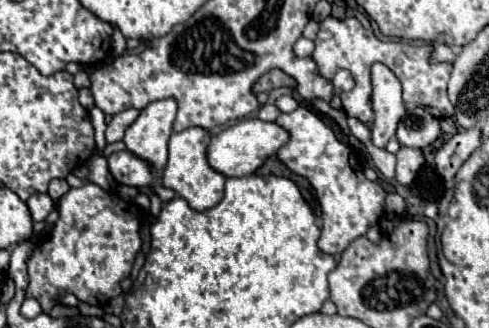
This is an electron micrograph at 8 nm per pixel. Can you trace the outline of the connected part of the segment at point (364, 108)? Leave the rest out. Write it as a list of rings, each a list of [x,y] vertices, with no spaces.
[[[329,16],[319,26],[319,32],[315,38],[315,52],[311,56],[319,64],[321,76],[325,76],[327,80],[331,80],[333,74],[341,68],[351,72],[351,76],[355,78],[355,86],[341,96],[343,108],[349,116],[359,118],[361,122],[369,124],[373,118],[370,70],[371,64],[375,64],[375,62],[385,64],[399,78],[399,82],[403,86],[403,98],[405,98],[407,110],[413,110],[419,106],[419,108],[437,108],[441,112],[441,116],[455,114],[453,104],[447,98],[447,80],[451,74],[453,62],[433,62],[431,52],[433,52],[431,44],[413,48],[413,44],[407,44],[407,42],[381,42],[371,30],[365,30],[357,18],[337,20],[337,18]]]

